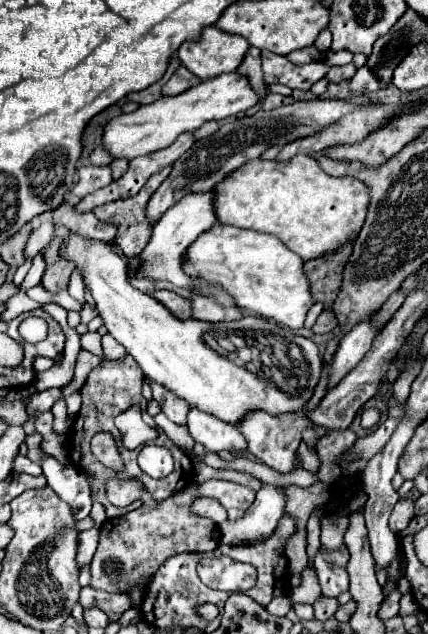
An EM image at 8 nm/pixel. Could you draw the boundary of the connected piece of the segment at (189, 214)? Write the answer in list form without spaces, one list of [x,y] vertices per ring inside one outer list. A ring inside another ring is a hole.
[[[211,191],[199,193],[199,195],[187,195],[153,225],[151,239],[139,255],[141,267],[133,275],[135,279],[161,279],[161,281],[171,281],[173,285],[183,289],[193,289],[193,279],[185,275],[181,269],[181,255],[185,247],[199,237],[199,233],[211,229],[217,223],[217,217],[213,213],[213,203],[209,197],[211,197]]]

